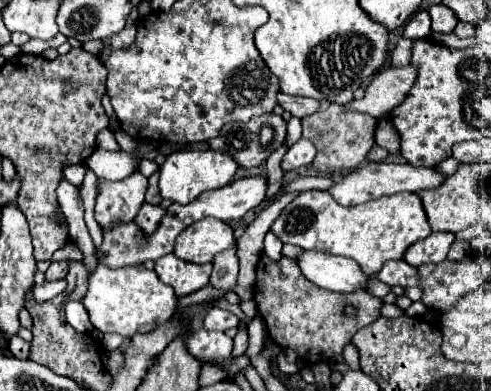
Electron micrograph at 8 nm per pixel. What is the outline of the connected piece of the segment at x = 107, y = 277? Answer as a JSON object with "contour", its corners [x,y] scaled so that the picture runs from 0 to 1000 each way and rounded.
{"contour":[[[200,675],[196,696],[183,701],[183,737],[167,767],[183,803],[183,824],[204,849],[244,854],[253,864],[269,864],[289,839],[314,839],[330,824],[346,818],[358,798],[363,757],[350,731],[338,731],[314,691],[297,691],[293,680],[257,680],[257,685],[216,685]]]}

